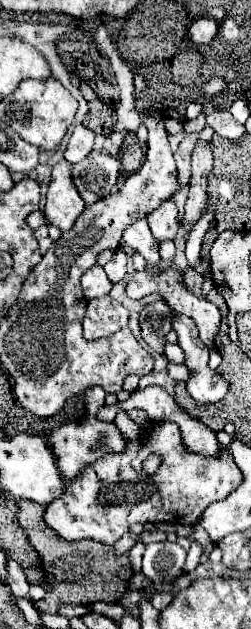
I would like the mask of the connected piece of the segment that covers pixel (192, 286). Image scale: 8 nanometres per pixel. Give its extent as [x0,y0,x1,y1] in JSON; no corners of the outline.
[184,268,204,294]

